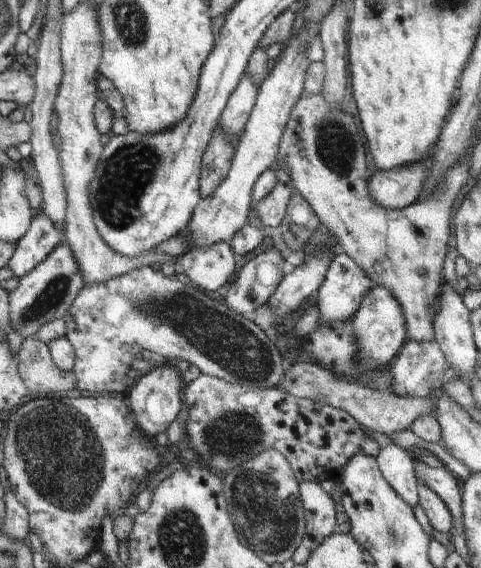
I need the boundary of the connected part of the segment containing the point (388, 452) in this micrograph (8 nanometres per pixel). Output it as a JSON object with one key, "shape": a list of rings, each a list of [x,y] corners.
{"shape":[[[394,445],[381,447],[375,459],[383,479],[389,487],[413,509],[419,504],[419,485],[413,469],[414,458],[411,452]]]}

